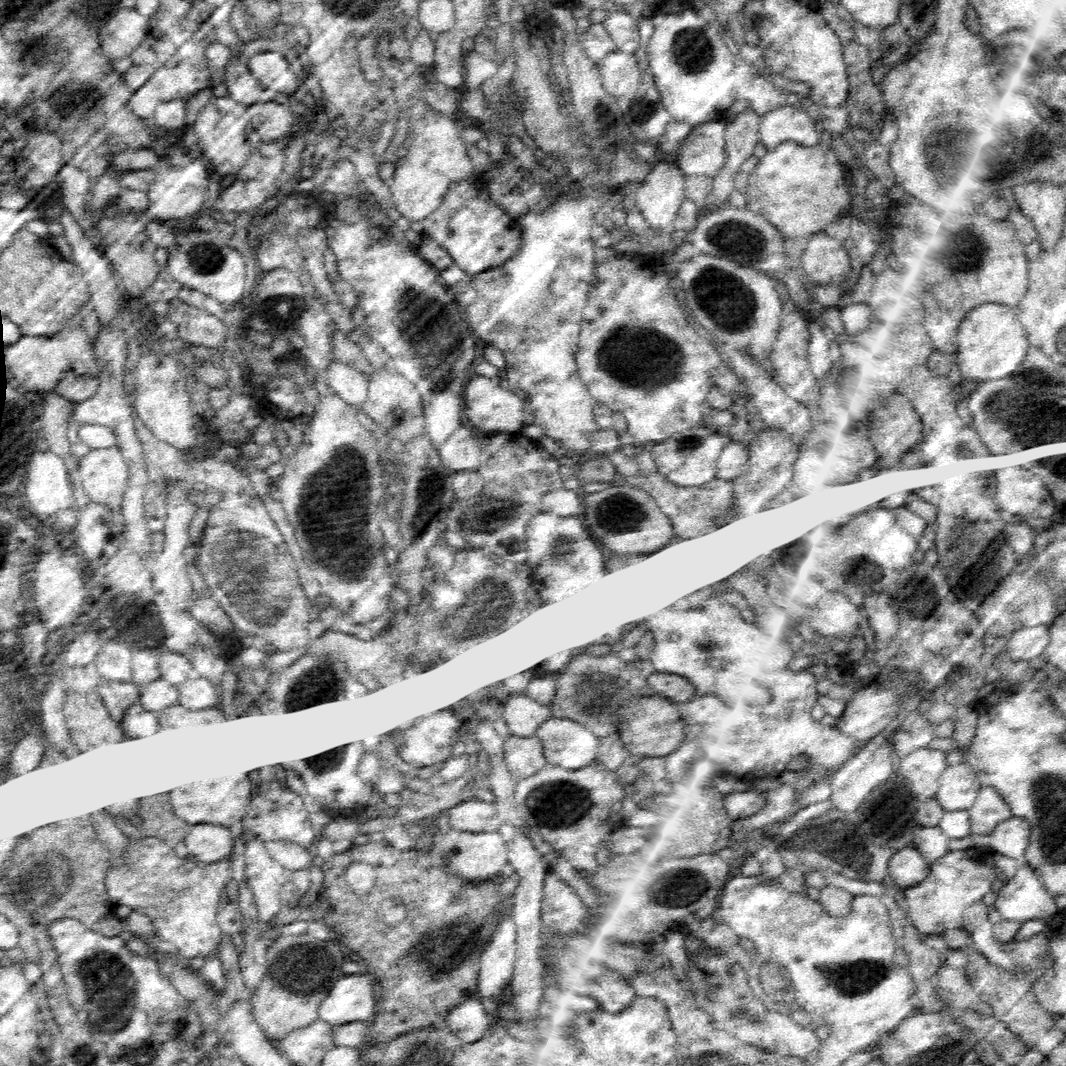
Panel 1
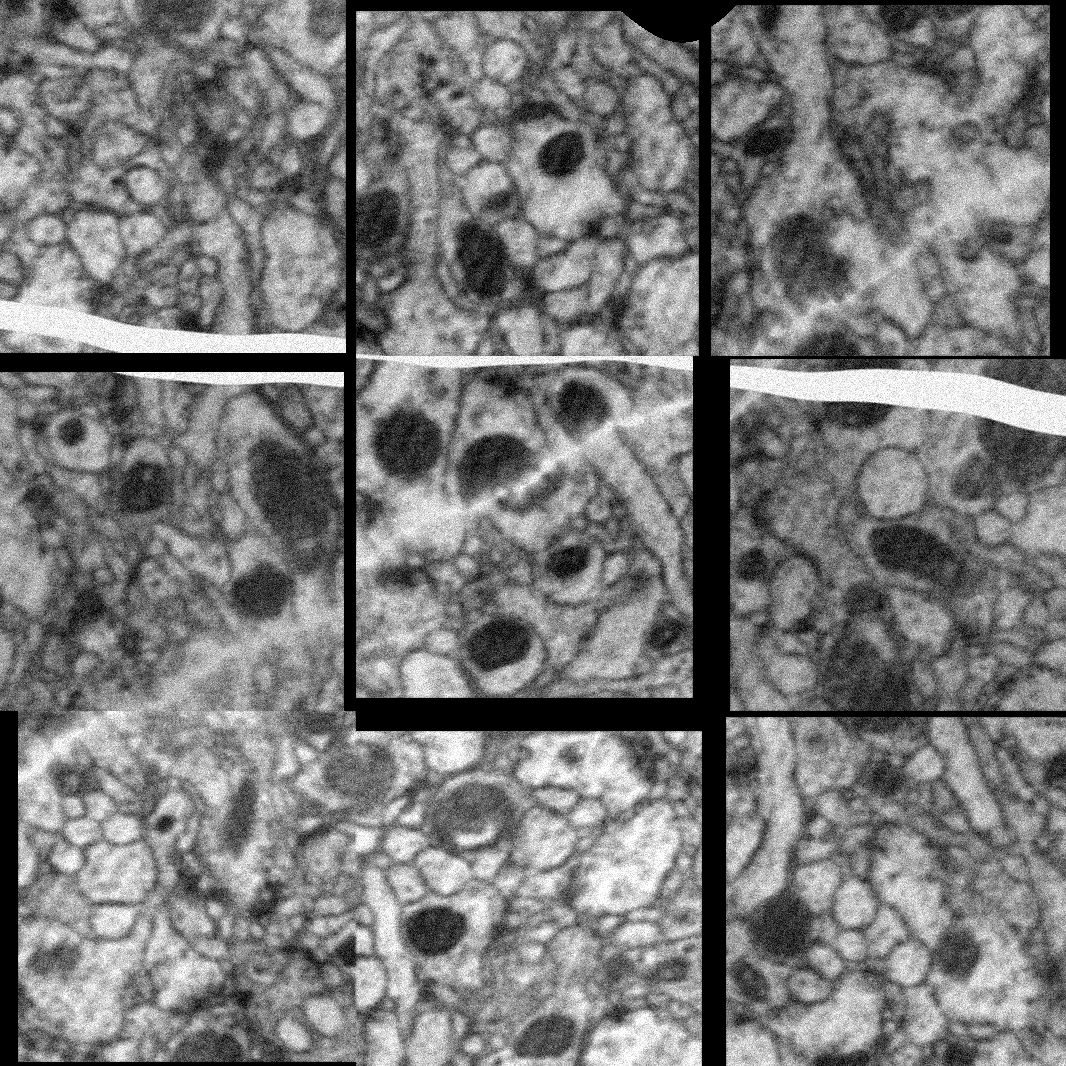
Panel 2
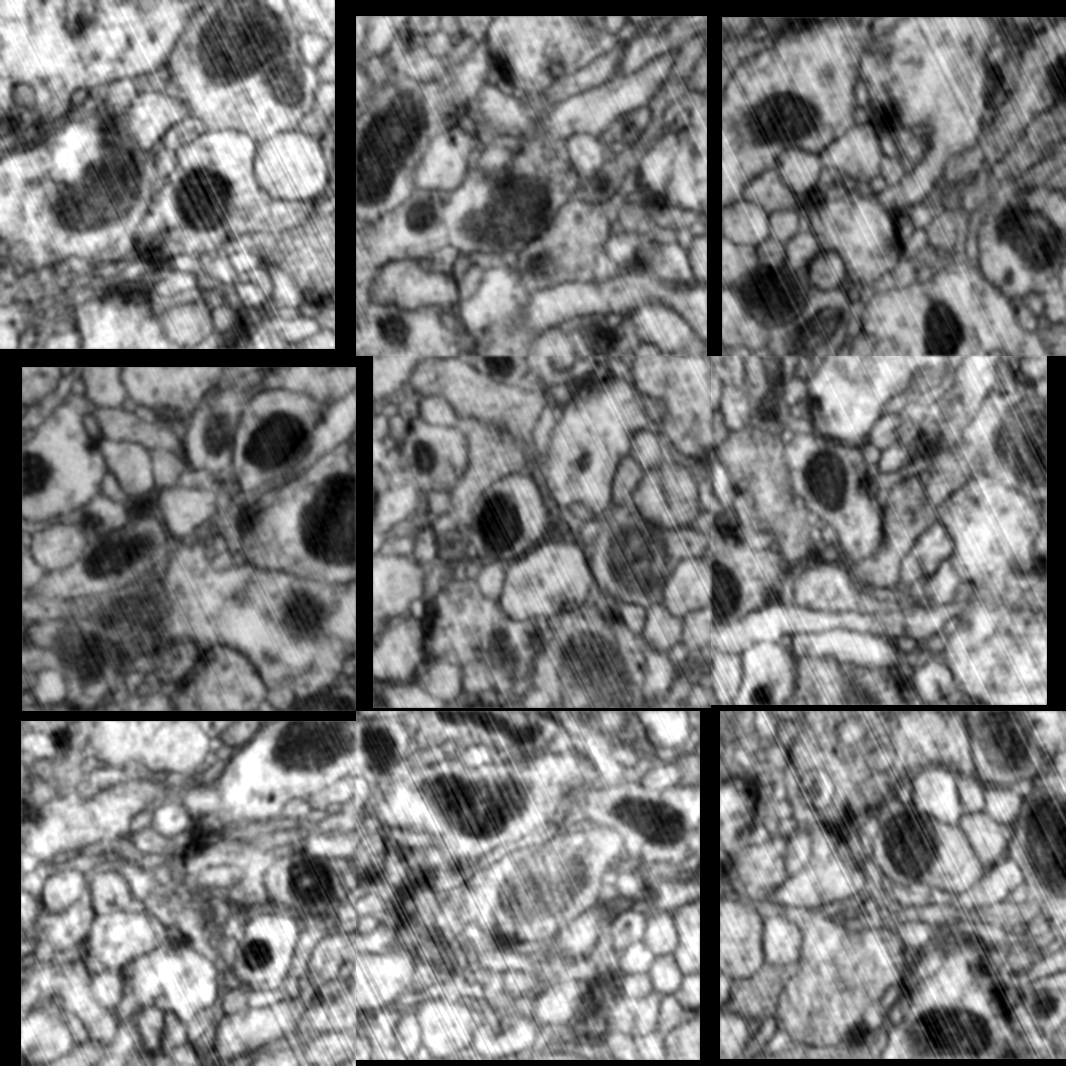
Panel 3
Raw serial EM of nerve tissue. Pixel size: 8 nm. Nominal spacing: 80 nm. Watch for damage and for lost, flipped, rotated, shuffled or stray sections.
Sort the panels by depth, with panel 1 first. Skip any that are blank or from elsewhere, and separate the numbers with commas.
1, 3, 2

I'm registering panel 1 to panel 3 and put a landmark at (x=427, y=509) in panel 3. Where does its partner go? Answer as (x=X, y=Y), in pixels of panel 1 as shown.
(x=636, y=445)

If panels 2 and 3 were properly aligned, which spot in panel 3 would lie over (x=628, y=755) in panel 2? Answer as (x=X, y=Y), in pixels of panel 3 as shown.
(x=586, y=403)

